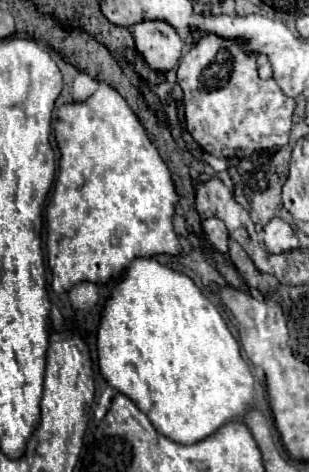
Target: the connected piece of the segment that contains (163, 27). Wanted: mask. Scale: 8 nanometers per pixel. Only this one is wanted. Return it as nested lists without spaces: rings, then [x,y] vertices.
[[[150,20],[134,24],[130,32],[134,36],[138,54],[142,54],[142,58],[150,68],[168,72],[178,64],[182,52],[182,40],[170,24]]]

